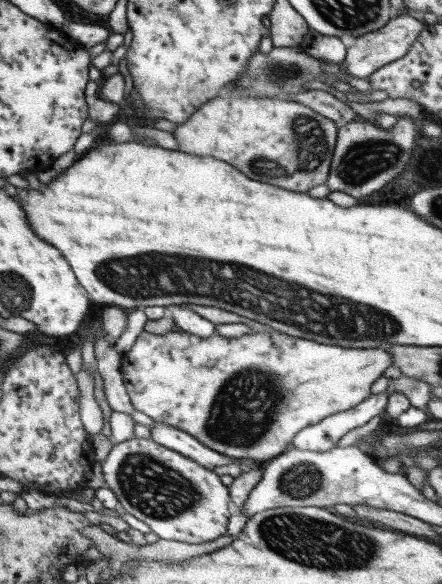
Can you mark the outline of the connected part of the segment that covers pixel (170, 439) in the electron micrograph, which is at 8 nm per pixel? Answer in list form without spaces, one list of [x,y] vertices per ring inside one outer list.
[[[155,422],[151,430],[151,438],[166,448],[179,452],[184,456],[198,462],[200,465],[213,468],[237,463],[235,458],[228,458],[222,453],[217,453],[211,448],[205,447],[197,438],[178,428]]]

